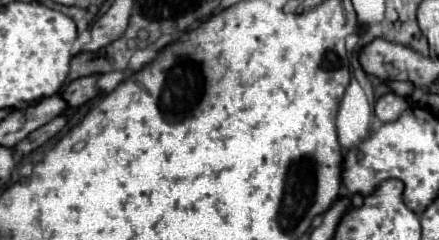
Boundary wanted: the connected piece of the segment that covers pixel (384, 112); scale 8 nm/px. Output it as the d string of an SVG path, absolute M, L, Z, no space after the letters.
M386 93L376 101L374 113L382 123L388 123L388 121L396 121L400 117L400 113L404 109L408 109L408 105L410 105L410 101L406 97L400 97L396 93Z

